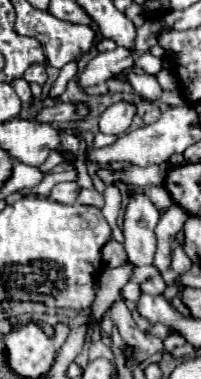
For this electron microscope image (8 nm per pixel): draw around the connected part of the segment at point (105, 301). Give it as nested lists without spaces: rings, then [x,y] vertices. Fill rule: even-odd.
[[[126,262],[118,268],[108,268],[100,276],[100,290],[96,294],[96,300],[92,304],[92,322],[100,322],[102,316],[108,312],[108,308],[120,298],[120,292],[124,284],[132,278],[132,264]]]

